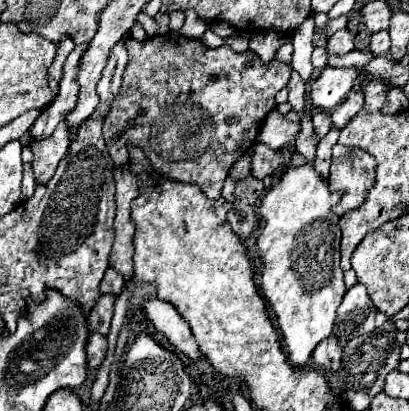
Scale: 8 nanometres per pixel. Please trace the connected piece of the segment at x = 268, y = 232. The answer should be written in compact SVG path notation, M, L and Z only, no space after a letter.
M312 165L284 169L278 185L272 187L262 199L262 223L256 243L256 255L262 261L258 283L278 319L278 325L284 335L284 351L290 355L290 363L294 367L306 365L316 345L332 335L336 309L346 293L344 273L340 269L342 233L338 227L338 219L332 213L332 205L336 203L340 203L340 193L330 191L328 181L322 175L318 175Z

